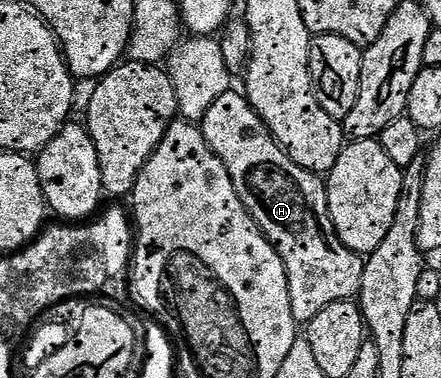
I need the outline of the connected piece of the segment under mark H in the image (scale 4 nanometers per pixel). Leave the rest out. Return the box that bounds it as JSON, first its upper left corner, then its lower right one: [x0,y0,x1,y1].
[202,91,365,323]

